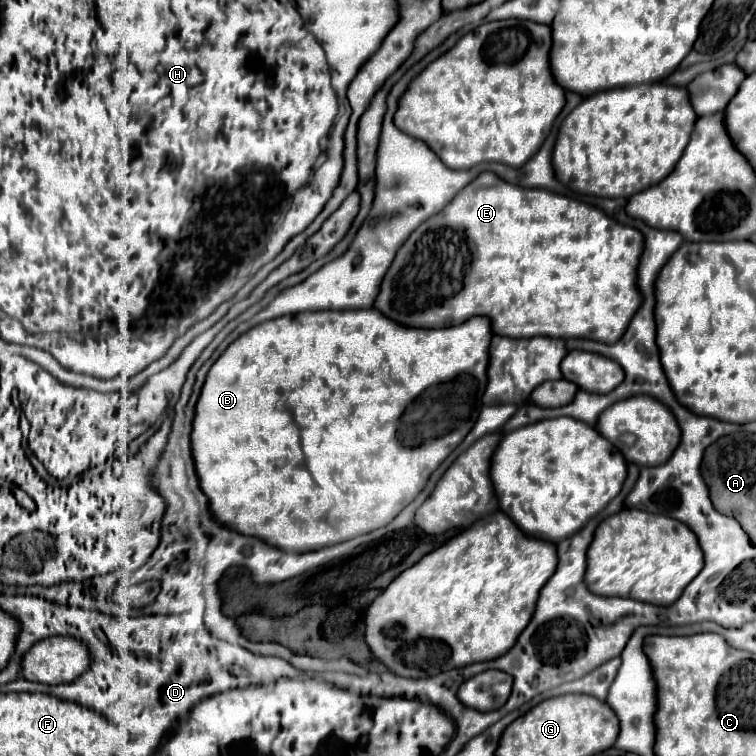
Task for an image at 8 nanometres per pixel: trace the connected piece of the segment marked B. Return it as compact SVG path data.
M374 309L306 311L252 327L210 367L196 403L190 447L198 485L208 497L212 517L236 533L258 537L272 547L292 553L330 547L384 527L424 489L430 473L462 443L476 423L482 407L482 389L486 387L486 345L490 339L492 331L486 317L472 317L446 329L404 329L402 325L392 325L392 321L386 321Z

